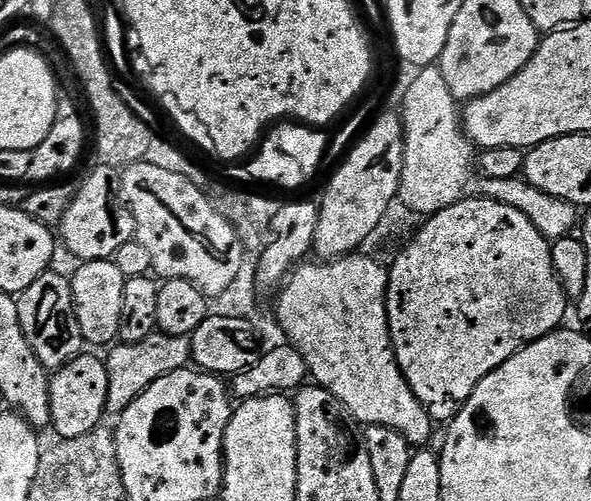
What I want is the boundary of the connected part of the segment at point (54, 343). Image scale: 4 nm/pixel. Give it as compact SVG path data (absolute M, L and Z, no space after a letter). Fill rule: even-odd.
M48 269L44 275L37 277L29 289L18 296L19 312L21 313L21 329L25 329L25 341L37 353L37 357L54 373L60 367L73 361L84 350L85 344L81 325L77 321L77 313L73 305L73 289L70 278L59 276Z

